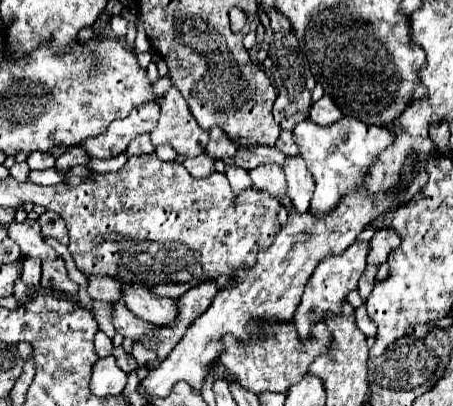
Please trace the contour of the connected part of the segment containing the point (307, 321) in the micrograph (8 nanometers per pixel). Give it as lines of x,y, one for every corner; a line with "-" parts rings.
356,241
342,255
328,255
316,267
316,271
310,277
310,281
306,283
302,301
300,301
300,305
296,309
296,315
294,315
294,325
296,325
296,331
298,331
300,341
306,341
310,329
318,321
324,321
324,317
328,313
332,313
332,315
340,315
342,313
342,305
346,301
346,295
350,291
356,291
358,289
358,279
360,279
360,275
366,269
366,253
368,253
368,243
358,243

